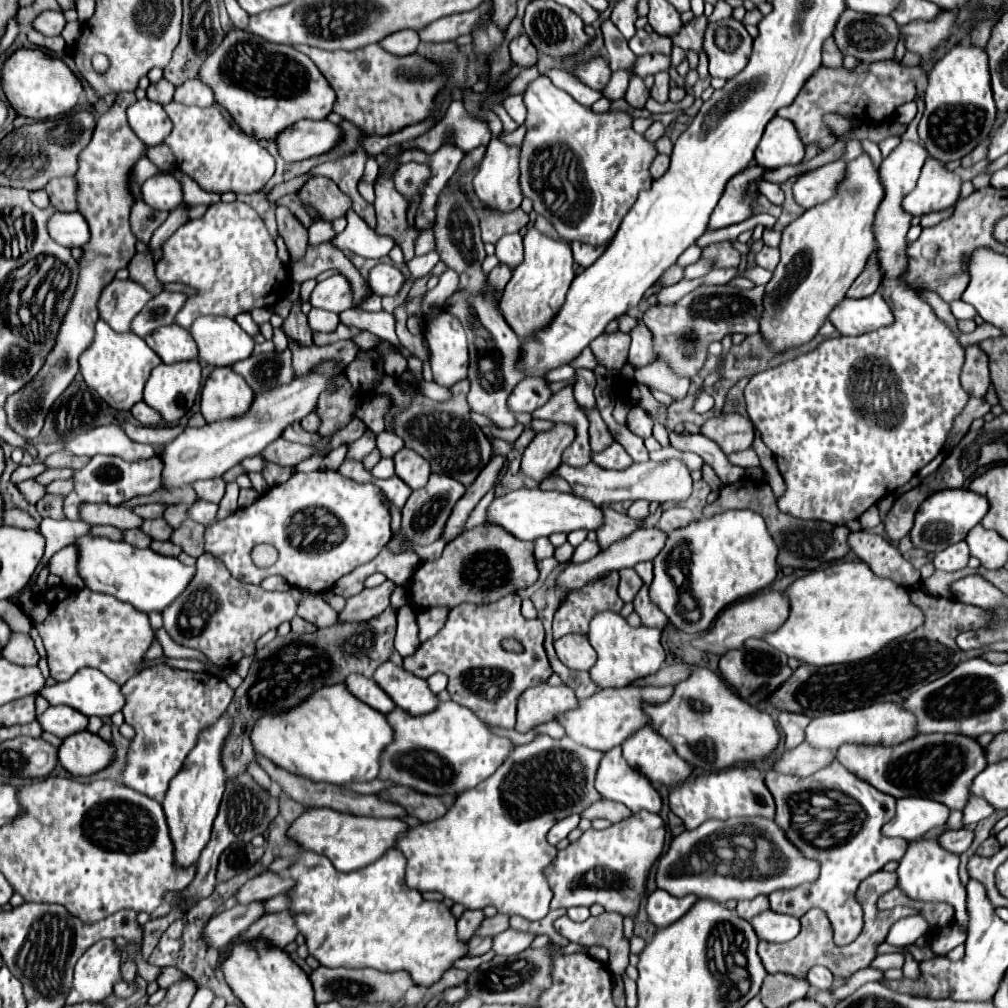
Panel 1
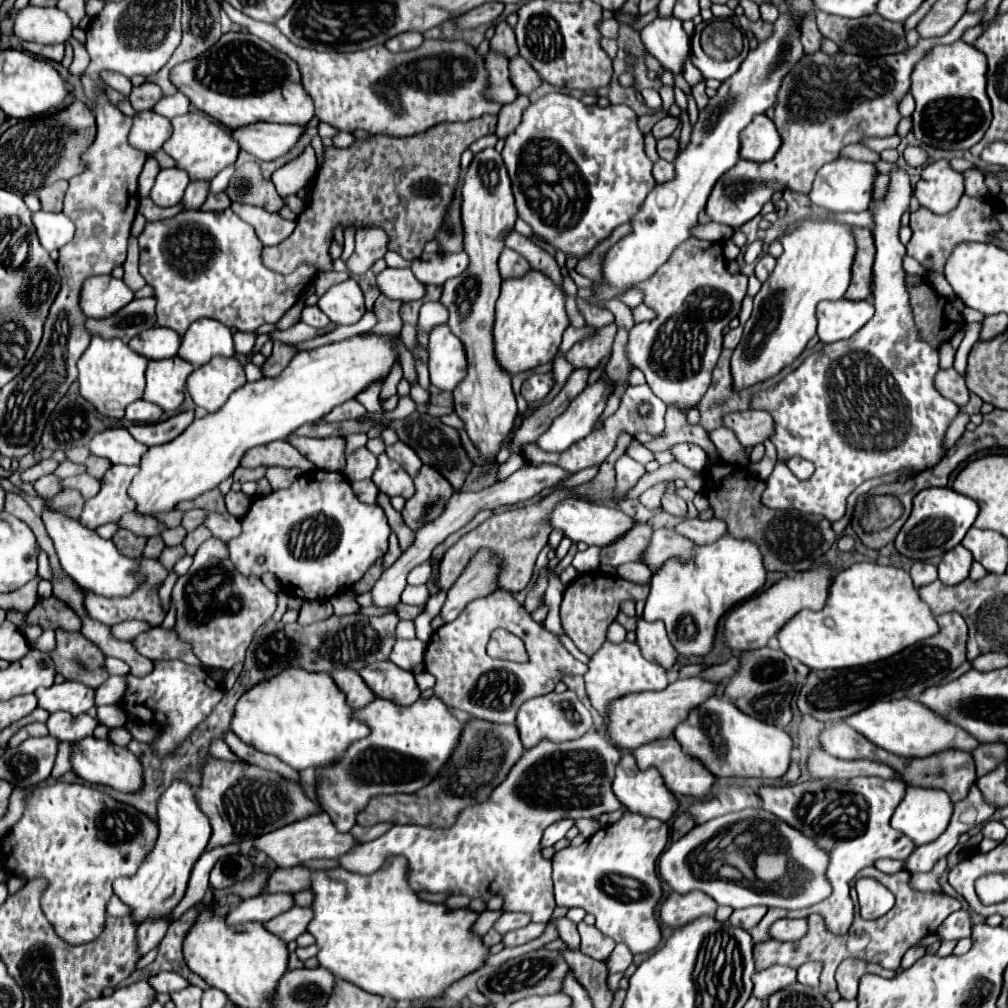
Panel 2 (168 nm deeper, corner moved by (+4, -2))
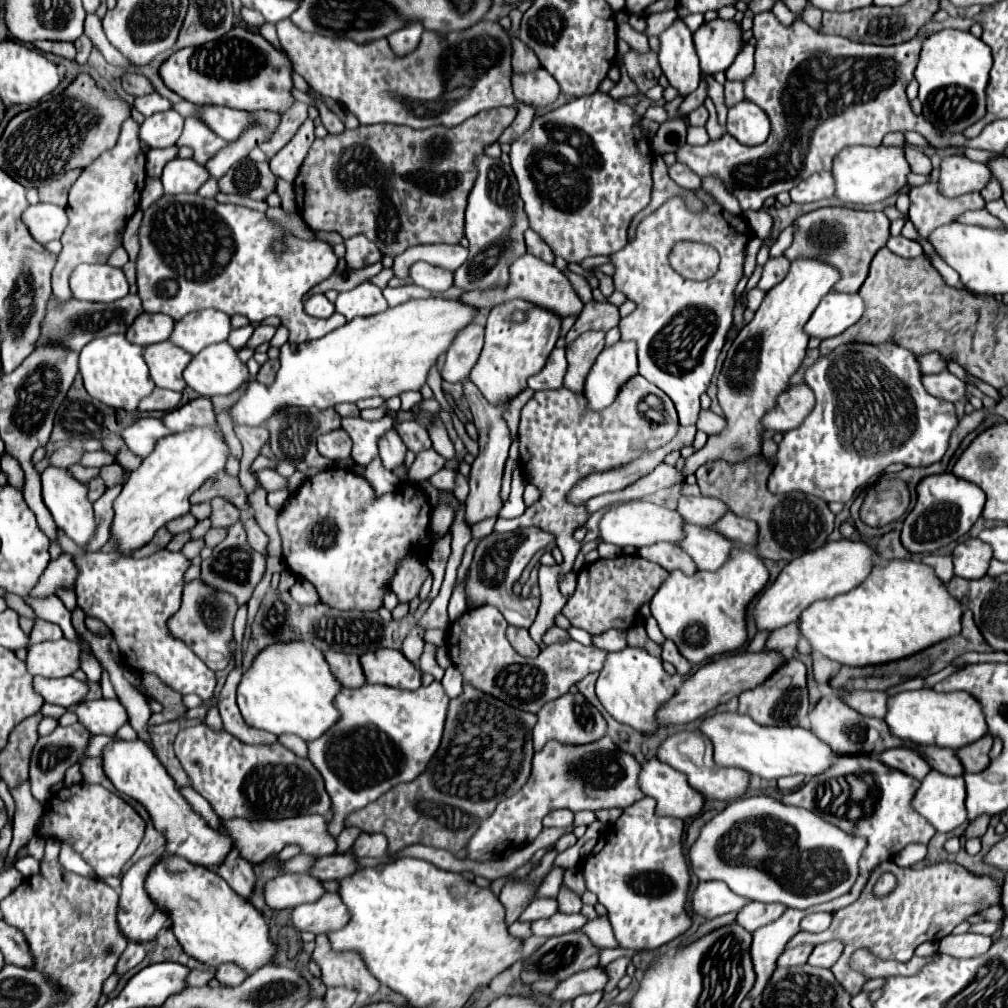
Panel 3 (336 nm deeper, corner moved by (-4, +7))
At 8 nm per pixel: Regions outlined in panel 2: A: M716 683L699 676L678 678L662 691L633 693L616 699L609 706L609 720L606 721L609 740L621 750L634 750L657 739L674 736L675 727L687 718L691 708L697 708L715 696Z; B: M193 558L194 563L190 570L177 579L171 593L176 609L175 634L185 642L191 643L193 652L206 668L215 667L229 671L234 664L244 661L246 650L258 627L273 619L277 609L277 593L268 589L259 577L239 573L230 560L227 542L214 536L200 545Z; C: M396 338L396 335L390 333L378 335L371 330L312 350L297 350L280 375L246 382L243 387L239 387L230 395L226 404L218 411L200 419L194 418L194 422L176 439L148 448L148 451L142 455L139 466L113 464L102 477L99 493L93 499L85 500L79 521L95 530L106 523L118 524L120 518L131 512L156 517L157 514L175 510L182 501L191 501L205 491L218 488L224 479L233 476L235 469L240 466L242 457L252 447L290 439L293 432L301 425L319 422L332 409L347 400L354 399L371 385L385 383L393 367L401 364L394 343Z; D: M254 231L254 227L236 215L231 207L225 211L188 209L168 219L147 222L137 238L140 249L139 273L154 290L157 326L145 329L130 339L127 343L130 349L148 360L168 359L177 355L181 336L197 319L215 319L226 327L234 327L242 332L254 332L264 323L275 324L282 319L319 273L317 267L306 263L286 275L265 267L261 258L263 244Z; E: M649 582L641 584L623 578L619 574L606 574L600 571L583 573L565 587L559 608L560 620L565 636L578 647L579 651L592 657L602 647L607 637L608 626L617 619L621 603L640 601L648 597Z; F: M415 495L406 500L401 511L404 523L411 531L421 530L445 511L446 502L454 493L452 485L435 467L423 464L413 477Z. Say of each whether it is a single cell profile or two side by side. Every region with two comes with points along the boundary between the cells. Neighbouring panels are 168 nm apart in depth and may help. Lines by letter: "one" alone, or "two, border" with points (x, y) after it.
A: one
B: one
C: two, border (139, 466), (126, 491), (134, 501), (135, 511)
D: two, border (157, 326), (167, 326), (181, 335)
E: one
F: one

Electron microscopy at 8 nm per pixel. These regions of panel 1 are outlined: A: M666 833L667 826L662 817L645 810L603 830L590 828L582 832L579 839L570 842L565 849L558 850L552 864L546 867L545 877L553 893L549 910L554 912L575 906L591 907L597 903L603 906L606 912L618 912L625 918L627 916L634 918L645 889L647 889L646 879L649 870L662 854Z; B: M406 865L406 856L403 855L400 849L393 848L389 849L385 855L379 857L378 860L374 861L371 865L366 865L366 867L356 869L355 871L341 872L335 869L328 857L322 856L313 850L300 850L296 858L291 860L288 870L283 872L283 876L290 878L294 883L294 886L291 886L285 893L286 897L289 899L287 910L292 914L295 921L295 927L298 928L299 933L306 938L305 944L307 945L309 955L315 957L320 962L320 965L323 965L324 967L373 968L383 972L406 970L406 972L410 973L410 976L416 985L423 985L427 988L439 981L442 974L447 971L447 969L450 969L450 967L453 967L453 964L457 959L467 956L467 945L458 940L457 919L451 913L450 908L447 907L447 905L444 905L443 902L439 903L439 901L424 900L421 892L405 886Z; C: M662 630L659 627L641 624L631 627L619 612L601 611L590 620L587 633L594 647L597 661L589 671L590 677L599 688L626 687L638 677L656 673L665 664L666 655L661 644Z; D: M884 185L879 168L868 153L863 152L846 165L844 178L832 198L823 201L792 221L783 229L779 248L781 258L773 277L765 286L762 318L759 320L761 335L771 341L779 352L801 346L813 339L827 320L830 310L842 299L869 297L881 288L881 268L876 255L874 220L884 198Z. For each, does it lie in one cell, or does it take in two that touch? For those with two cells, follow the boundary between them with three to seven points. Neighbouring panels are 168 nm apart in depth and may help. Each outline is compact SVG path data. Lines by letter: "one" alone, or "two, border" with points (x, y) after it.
A: one
B: one
C: one
D: two, border (875, 252), (870, 255), (865, 267), (845, 291), (845, 297)

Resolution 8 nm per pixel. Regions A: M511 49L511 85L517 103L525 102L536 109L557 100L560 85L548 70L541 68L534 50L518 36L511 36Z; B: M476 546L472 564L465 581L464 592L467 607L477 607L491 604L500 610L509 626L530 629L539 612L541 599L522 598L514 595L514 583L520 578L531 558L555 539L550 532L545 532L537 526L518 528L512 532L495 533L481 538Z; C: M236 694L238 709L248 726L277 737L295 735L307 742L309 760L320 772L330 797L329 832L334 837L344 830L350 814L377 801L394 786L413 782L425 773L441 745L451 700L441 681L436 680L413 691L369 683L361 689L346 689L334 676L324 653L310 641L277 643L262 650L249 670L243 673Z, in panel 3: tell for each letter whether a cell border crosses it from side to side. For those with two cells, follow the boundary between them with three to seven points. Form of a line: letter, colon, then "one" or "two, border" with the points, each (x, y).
A: two, border (540, 68), (526, 71), (513, 73)
B: one
C: two, border (343, 687), (333, 699), (333, 705), (338, 710), (340, 719), (320, 737), (307, 743)

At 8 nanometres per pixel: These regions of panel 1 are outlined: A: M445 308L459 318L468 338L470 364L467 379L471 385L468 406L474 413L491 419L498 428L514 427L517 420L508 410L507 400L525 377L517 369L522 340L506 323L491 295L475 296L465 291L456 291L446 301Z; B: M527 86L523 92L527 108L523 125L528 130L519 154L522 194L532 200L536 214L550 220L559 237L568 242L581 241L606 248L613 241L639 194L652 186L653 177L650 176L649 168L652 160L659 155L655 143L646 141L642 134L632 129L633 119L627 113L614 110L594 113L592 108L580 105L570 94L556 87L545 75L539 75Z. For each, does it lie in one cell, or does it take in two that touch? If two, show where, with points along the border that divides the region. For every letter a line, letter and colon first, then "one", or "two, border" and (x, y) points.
A: one
B: one

